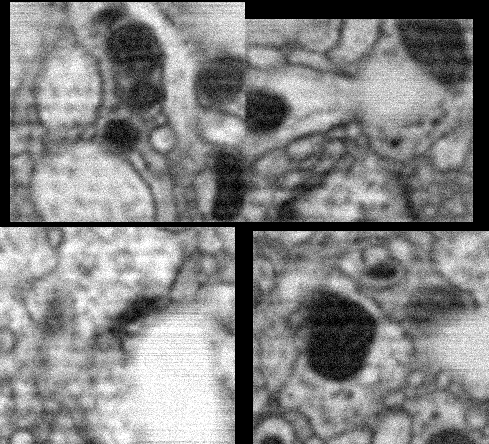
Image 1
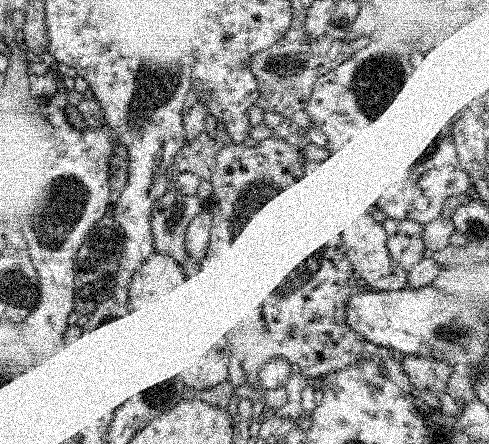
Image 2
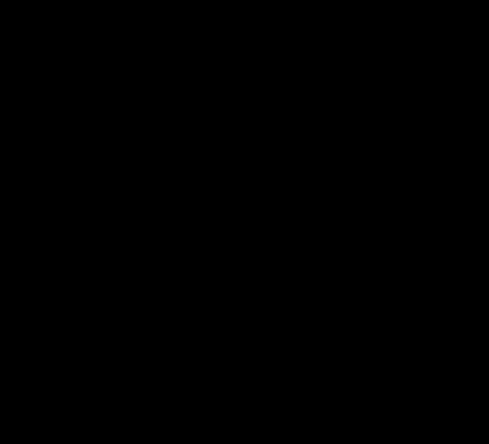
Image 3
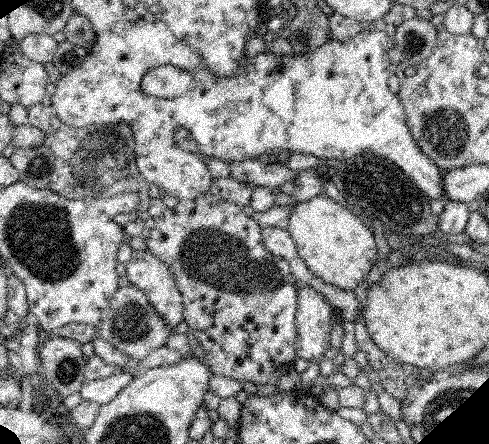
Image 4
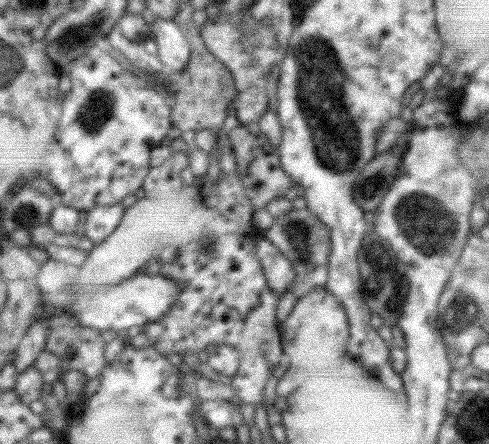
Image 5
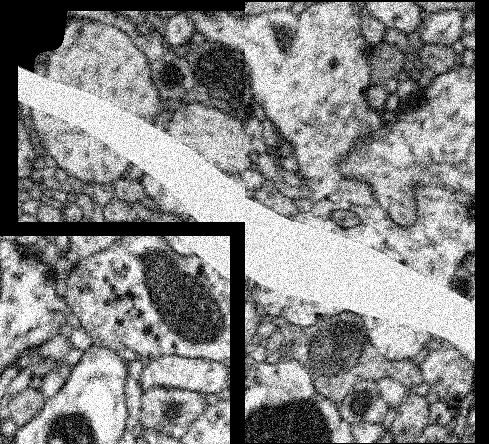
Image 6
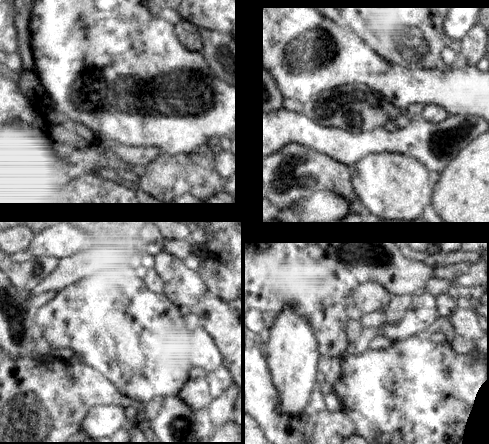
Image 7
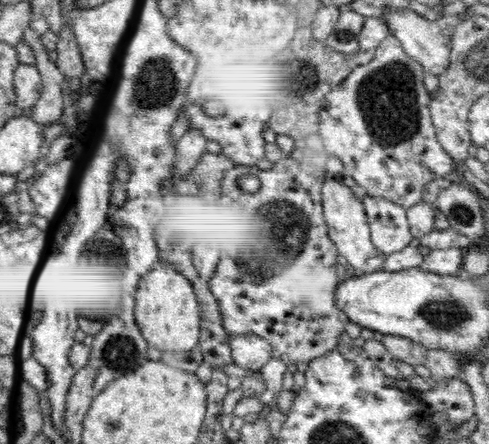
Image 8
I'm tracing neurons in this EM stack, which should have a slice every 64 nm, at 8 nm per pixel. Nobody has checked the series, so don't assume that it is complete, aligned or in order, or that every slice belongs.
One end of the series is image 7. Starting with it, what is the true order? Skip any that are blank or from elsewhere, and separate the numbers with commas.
7, 5, 2, 8, 1, 6, 4

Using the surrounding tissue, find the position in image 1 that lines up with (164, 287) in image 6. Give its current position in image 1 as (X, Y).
(439, 60)

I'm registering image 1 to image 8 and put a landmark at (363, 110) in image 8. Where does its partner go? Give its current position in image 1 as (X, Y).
(369, 344)

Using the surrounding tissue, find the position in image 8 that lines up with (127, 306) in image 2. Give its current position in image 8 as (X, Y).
(132, 326)

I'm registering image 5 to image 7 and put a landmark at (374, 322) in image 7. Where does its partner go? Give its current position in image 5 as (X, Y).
(201, 370)

